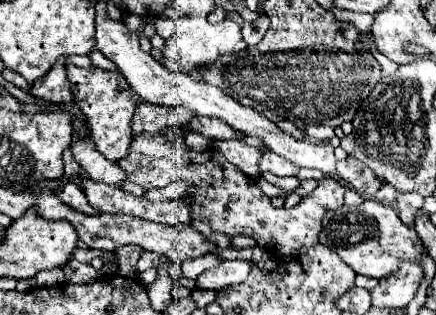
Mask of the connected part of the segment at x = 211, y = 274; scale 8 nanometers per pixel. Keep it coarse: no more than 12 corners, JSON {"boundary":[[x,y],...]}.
{"boundary":[[224,260],[196,278],[200,288],[228,288],[248,278],[250,260]]}

